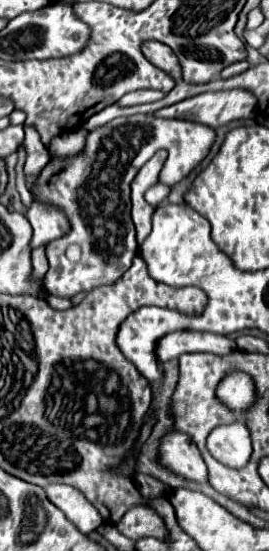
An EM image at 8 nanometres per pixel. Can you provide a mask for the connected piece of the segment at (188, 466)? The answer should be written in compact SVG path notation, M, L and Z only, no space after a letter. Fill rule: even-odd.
M173 431L173 433L163 437L161 463L185 479L199 481L199 483L207 481L205 461L201 457L197 445L193 445L191 437L185 433Z

